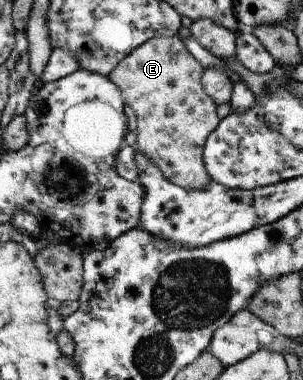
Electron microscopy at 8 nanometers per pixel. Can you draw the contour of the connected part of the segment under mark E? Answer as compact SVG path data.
M156 36L139 45L128 54L108 77L122 90L122 94L136 114L136 143L134 148L146 154L173 183L186 189L200 189L211 181L204 165L204 146L209 136L220 124L217 104L208 95L203 85L204 69L185 43L174 37Z

